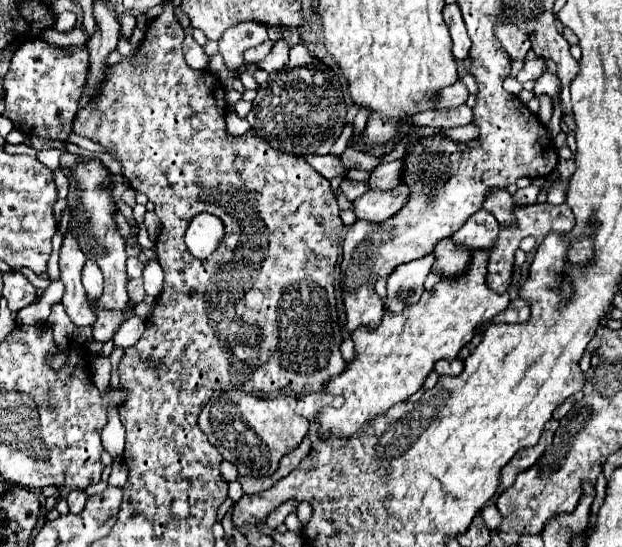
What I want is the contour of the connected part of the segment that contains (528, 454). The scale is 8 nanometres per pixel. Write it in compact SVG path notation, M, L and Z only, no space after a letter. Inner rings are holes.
M545 430L545 432L541 434L541 440L539 440L533 448L525 448L523 452L519 452L519 454L503 468L501 488L509 488L519 472L531 468L531 466L535 464L535 460L543 454L543 450L547 448L547 444L551 444L551 440L553 440L553 432L551 432L551 430Z

